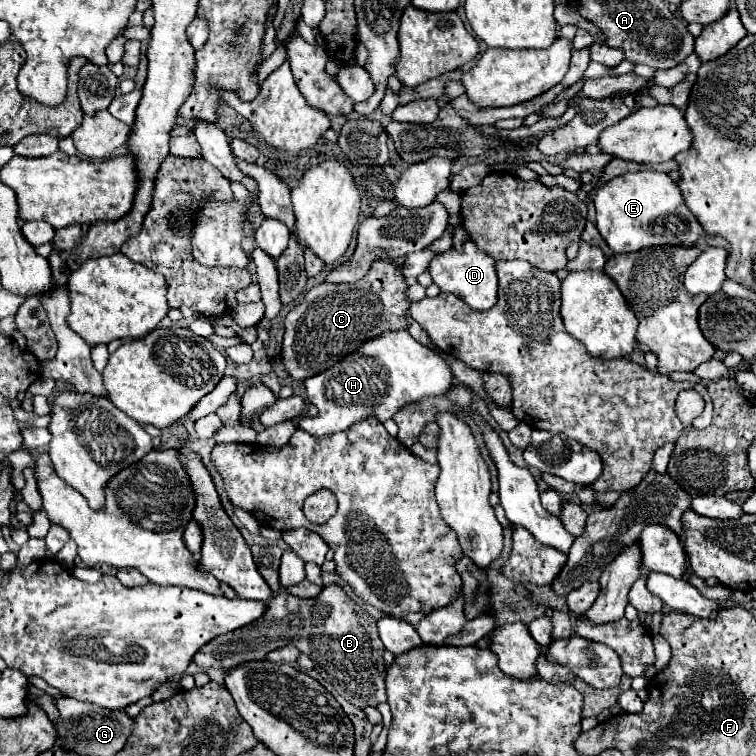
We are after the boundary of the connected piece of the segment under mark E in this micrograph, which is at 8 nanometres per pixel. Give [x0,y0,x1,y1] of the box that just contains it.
[593,170,703,254]

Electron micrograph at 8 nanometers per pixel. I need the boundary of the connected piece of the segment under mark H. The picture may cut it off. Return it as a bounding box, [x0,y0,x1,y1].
[299,330,451,436]

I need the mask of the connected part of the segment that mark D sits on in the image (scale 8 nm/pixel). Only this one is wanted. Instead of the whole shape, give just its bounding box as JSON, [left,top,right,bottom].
[429,240,497,310]

